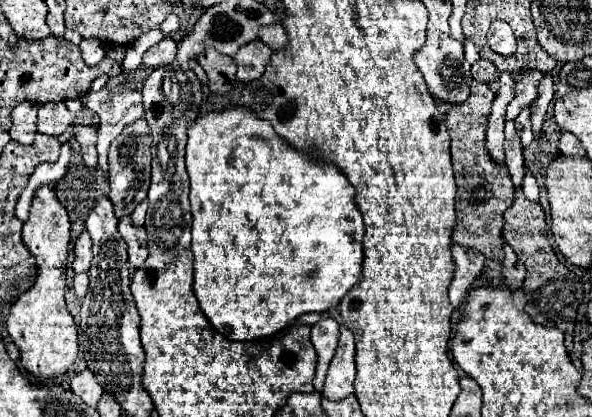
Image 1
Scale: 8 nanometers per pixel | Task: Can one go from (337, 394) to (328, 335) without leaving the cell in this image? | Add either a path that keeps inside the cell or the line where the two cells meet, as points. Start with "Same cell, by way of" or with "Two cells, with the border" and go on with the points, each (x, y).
Two cells, with the border (321, 392), (326, 379), (327, 369), (329, 368), (330, 362), (332, 361), (334, 354), (336, 353), (336, 348), (339, 340), (340, 323)

